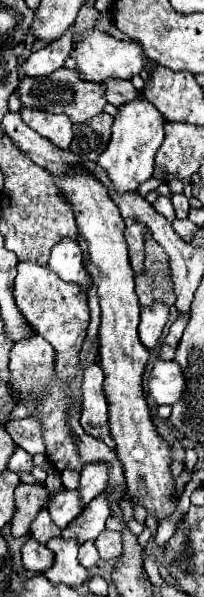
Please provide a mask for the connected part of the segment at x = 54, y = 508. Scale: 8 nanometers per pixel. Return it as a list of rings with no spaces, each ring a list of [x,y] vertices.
[[[62,490],[48,502],[48,512],[52,516],[52,522],[58,528],[66,528],[82,512],[80,504],[82,502],[76,490]]]

